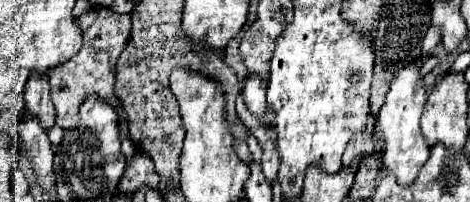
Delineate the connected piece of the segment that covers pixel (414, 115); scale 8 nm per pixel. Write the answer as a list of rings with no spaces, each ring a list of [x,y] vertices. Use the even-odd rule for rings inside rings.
[[[412,63],[402,67],[398,75],[390,81],[390,91],[376,121],[376,127],[382,131],[386,143],[382,163],[386,169],[396,173],[400,185],[410,185],[418,177],[430,153],[430,147],[426,145],[426,139],[422,137],[420,131],[420,117],[424,103],[426,103],[426,85],[424,85],[424,75],[420,73],[420,65]]]

